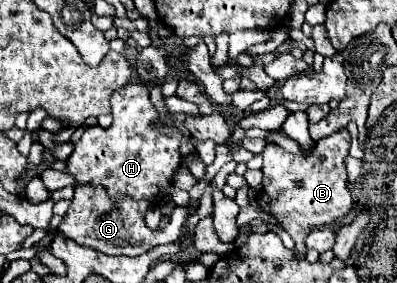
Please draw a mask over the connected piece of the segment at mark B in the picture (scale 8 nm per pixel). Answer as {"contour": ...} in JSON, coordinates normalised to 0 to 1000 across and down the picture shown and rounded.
{"contour":[[[872,449],[851,456],[846,470],[806,491],[796,505],[796,527],[786,534],[786,548],[776,555],[751,555],[741,541],[725,541],[715,534],[705,512],[670,512],[670,527],[660,534],[665,548],[665,590],[660,590],[660,611],[665,611],[665,633],[660,633],[660,668],[650,675],[650,724],[670,731],[665,746],[690,767],[695,781],[705,781],[705,795],[730,823],[730,837],[741,845],[746,859],[746,880],[741,880],[741,908],[746,915],[766,915],[771,908],[771,830],[786,816],[786,809],[801,809],[811,795],[831,795],[841,781],[851,781],[856,767],[872,767],[882,753],[882,739],[892,731],[892,703],[877,675],[877,633],[872,633],[872,576],[866,562],[877,555],[877,527],[882,527],[882,470]]]}

